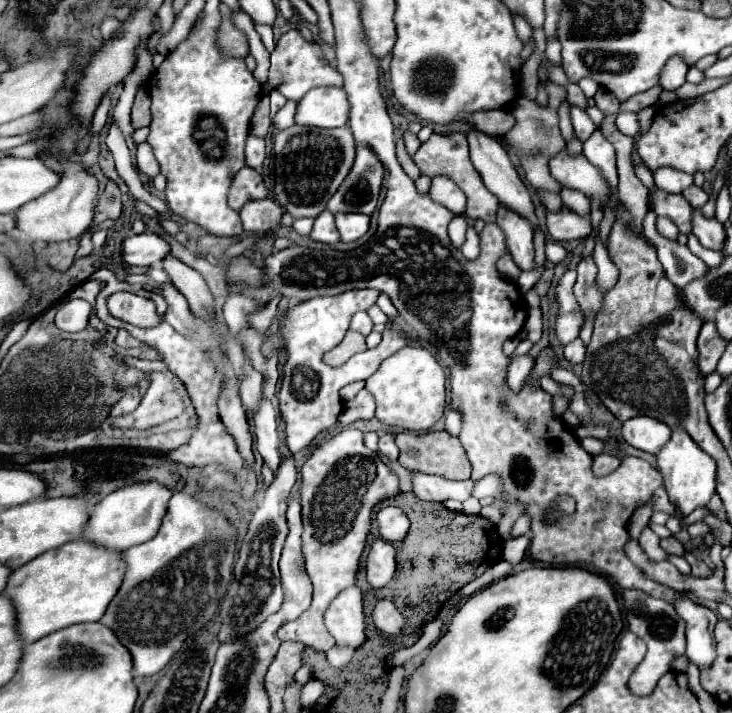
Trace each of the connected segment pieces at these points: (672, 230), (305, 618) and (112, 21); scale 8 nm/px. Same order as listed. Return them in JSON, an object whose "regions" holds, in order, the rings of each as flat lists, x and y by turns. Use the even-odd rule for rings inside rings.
{"regions":[[[658,218,656,220,656,230,662,234,662,236,666,236,666,238,670,238,670,240,676,240,678,238,678,228,676,228,676,224,672,224,672,220,668,220,668,218]],[[346,428,332,440,320,444,306,460,300,474,300,504,304,522,302,552,314,584,314,600,302,616,278,630,278,638,304,642,318,652,328,652,336,640,324,626,324,612,344,588,354,586,360,564,360,532,368,532,368,516,380,500,400,494,400,482,388,464,364,446,364,432,354,428]],[[104,18,104,22,102,22,102,38,104,40,110,40,114,34,120,32,116,28,122,28,122,22,120,20,116,20,116,18]]]}

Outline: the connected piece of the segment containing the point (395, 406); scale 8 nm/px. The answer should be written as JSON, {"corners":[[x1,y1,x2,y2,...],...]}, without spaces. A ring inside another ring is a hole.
{"corners":[[404,346,380,364,378,372,366,380,366,388,376,398,376,418,380,422,388,426,400,426,412,432,426,432,442,418,446,406,444,382,444,368,426,348]]}

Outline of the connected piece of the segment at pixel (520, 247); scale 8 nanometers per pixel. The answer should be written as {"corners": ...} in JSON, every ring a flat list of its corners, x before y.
{"corners":[[500,204,498,208,498,226,506,232,508,250,520,270,530,270,534,266,534,226,524,220,524,216,518,216,508,206]]}

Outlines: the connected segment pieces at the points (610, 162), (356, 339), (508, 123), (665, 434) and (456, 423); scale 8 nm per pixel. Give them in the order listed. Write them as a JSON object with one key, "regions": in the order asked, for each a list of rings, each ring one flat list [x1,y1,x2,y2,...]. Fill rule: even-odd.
{"regions":[[[600,128,594,130,594,134,582,144,582,148,584,148,584,156,604,172,604,176,612,188,612,196,616,196,616,186,618,186,616,156,614,156,612,144,602,136]],[[348,332,346,338,330,352,324,354,324,362,326,364,344,364,350,356,358,354,358,352,364,352,366,350,366,340,362,334,358,332]],[[498,108,498,110,480,110,480,112,474,112,474,114,468,114,466,120,482,130,484,134,488,136,500,136,504,132,508,132,508,128,512,128,514,120,512,120,512,114,504,108]],[[636,416,622,424,622,436,634,448,656,454,660,446,670,438,670,428,650,416]],[[450,410,448,416,446,416,446,430,452,432,454,436,460,434,462,430,462,414,458,410]]]}

